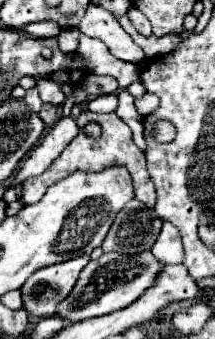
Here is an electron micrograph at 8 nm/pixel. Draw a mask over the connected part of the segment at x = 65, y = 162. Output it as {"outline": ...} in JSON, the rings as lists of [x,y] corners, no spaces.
{"outline":[[[84,110],[80,116],[100,116],[100,126],[102,126],[102,136],[98,140],[90,140],[86,134],[78,134],[64,150],[62,154],[50,164],[50,168],[40,174],[40,176],[34,176],[28,178],[22,186],[22,198],[25,204],[34,204],[38,200],[42,200],[42,196],[46,194],[46,190],[56,184],[58,180],[70,176],[72,172],[98,172],[98,170],[104,170],[108,166],[124,166],[130,176],[132,176],[132,182],[134,182],[134,198],[140,200],[142,204],[146,204],[148,208],[154,208],[156,204],[156,188],[148,176],[148,170],[146,170],[146,158],[144,158],[144,152],[134,144],[132,140],[132,130],[128,128],[128,124],[124,124],[114,112],[110,114],[94,114],[90,110]]]}

